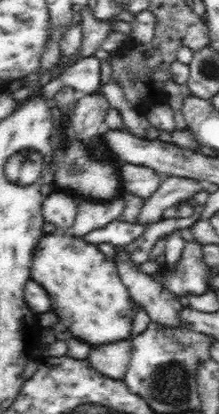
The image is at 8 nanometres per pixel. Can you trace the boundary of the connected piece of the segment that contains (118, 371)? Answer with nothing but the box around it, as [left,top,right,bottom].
[88,339,131,380]

